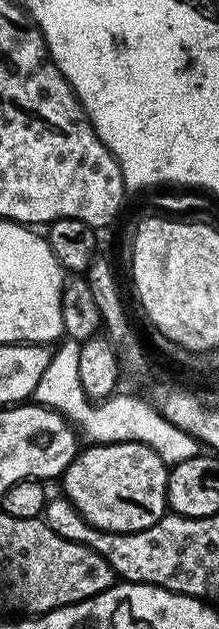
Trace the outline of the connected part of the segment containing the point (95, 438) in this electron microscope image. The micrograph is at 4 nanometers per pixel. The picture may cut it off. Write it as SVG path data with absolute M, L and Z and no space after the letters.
M66 340L54 350L52 364L48 364L44 376L40 376L40 384L36 384L34 389L33 401L37 405L47 406L57 414L63 414L75 431L90 444L139 442L152 448L152 452L156 452L156 456L160 456L160 460L164 460L170 468L184 460L192 460L196 457L200 452L198 439L176 428L176 424L169 422L157 405L149 406L144 399L137 398L134 394L122 394L123 392L115 393L97 404L91 402L86 397L84 388L80 388L78 348L79 343Z

